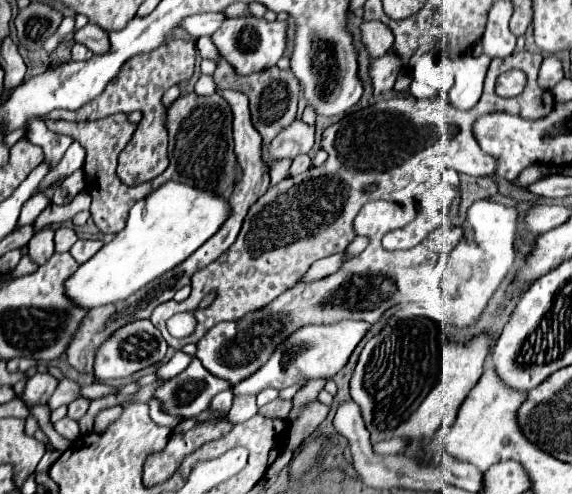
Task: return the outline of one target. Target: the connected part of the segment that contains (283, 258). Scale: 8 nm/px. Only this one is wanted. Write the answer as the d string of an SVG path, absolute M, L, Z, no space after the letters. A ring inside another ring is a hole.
M519 52L507 58L491 60L485 76L483 96L471 110L451 108L449 104L440 102L439 94L436 96L438 98L427 102L403 102L401 106L399 98L391 98L381 100L365 110L347 114L339 122L331 124L323 132L321 140L321 148L329 152L325 168L311 168L299 176L285 178L277 186L271 186L249 208L249 214L233 246L219 260L193 274L193 290L189 298L183 302L169 300L153 310L151 320L161 330L167 344L179 350L189 342L199 342L199 338L203 338L211 326L223 320L239 320L247 312L267 306L283 290L295 286L315 260L343 252L353 242L356 237L353 230L355 216L359 214L363 204L371 200L399 202L415 212L413 220L417 216L429 216L433 212L449 214L449 206L455 192L446 191L444 182L439 179L444 170L453 168L471 176L485 176L493 174L495 170L493 158L483 154L473 136L475 120L491 112L519 114L537 120L545 118L553 110L553 96L549 92L543 92L537 84L537 72L541 62L543 56L531 52ZM509 68L523 70L527 76L527 84L523 94L503 98L495 92L495 84L499 74L507 72ZM415 106L421 114L419 136L415 136ZM371 182L377 184L377 190L371 194L363 194L361 188ZM209 292L215 292L213 304L207 308L199 308L201 300ZM185 310L197 310L197 330L187 338L173 338L167 332L165 322L173 314Z

